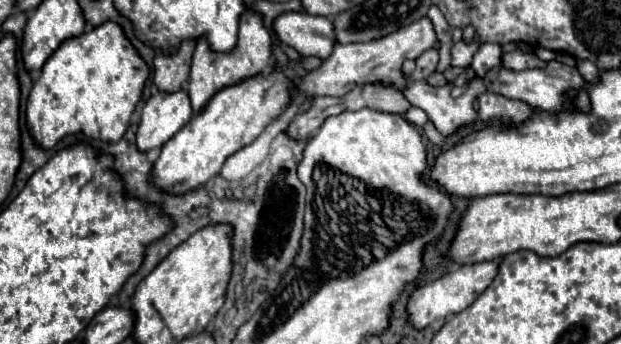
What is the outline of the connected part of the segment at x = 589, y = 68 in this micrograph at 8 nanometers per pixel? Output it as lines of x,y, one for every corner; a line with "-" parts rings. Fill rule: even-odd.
589,60
577,62
577,68
579,68
579,72
583,74
583,78
587,82
599,82
601,80
601,70
593,62
589,62

